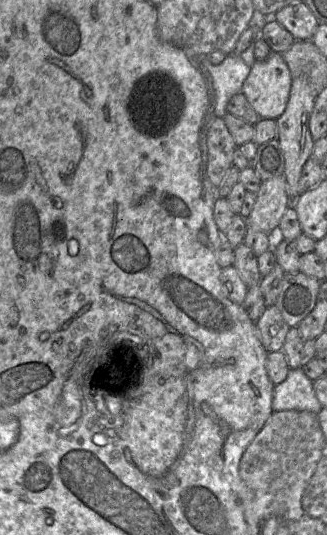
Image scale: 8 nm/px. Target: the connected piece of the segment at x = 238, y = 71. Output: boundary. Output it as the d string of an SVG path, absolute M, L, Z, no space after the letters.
M254 43L240 56L227 55L219 65L213 65L207 56L197 56L200 64L210 73L215 93L215 117L223 118L227 113L229 100L241 92L243 83L248 77L251 66L256 61Z

